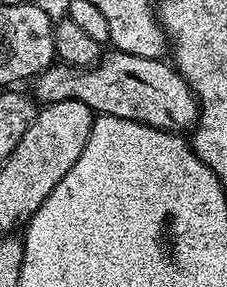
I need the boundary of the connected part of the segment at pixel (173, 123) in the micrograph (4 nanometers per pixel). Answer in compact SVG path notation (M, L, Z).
M110 50L97 64L85 68L55 62L33 81L32 96L39 105L79 100L96 114L128 118L165 132L182 134L185 128L186 131L193 129L198 122L198 100L173 63L166 61L165 64L164 61L162 58L136 58L136 54Z

